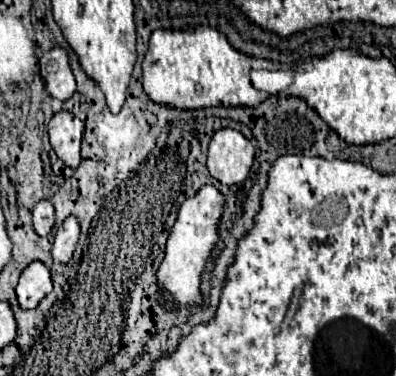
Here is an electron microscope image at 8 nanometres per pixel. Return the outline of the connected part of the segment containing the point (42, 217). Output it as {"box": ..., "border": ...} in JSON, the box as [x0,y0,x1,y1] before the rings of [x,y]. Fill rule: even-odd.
{"box":[33,201,55,237],"border":[[[39,201],[33,209],[33,229],[37,231],[37,235],[45,237],[49,235],[53,225],[55,225],[55,209],[51,201]]]}

